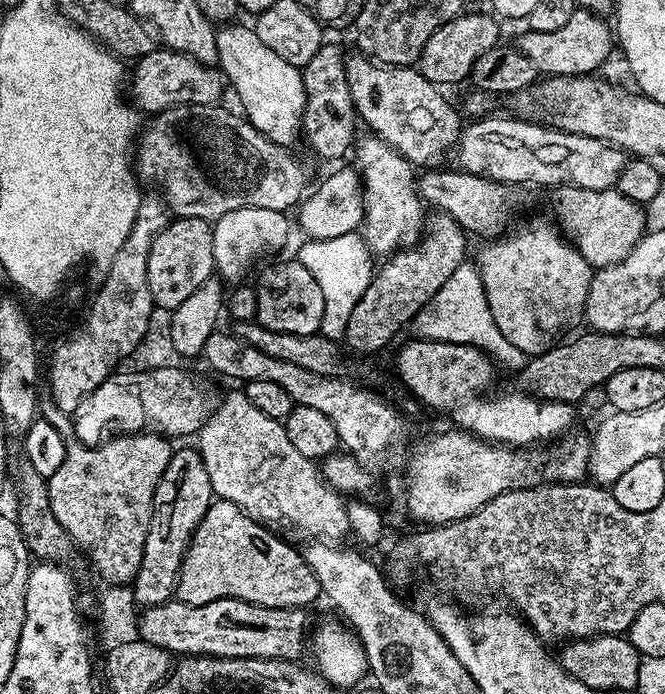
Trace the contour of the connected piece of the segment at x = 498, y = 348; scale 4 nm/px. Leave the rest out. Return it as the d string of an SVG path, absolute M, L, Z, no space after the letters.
M462 263L458 266L458 270L454 270L454 274L450 274L450 278L438 290L435 298L428 303L428 307L417 314L414 321L415 328L415 335L425 340L472 344L473 347L480 348L481 351L487 353L497 365L505 364L508 368L519 370L526 363L524 353L510 346L506 338L502 338L502 330L498 330L490 314L480 269L475 263Z

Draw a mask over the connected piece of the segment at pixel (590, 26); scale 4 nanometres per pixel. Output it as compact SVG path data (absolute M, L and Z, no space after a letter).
M577 10L558 30L534 32L524 30L518 46L530 62L534 62L537 73L549 76L586 76L595 73L604 64L604 59L614 52L614 32L590 12Z

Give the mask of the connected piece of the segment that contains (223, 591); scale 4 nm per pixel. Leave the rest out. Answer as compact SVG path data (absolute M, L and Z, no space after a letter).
M213 499L184 551L180 576L176 580L175 599L192 607L214 602L215 599L241 599L242 602L261 604L264 607L307 609L307 604L321 599L318 578L304 560L301 549L291 548L272 532L275 531L261 521L250 519L234 502Z

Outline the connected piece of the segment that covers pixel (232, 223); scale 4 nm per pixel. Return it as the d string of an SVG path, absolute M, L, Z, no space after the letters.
M261 208L230 210L230 214L222 214L212 224L212 262L215 271L225 281L243 281L244 271L259 256L272 256L287 246L288 218L285 213L278 210L262 210Z

